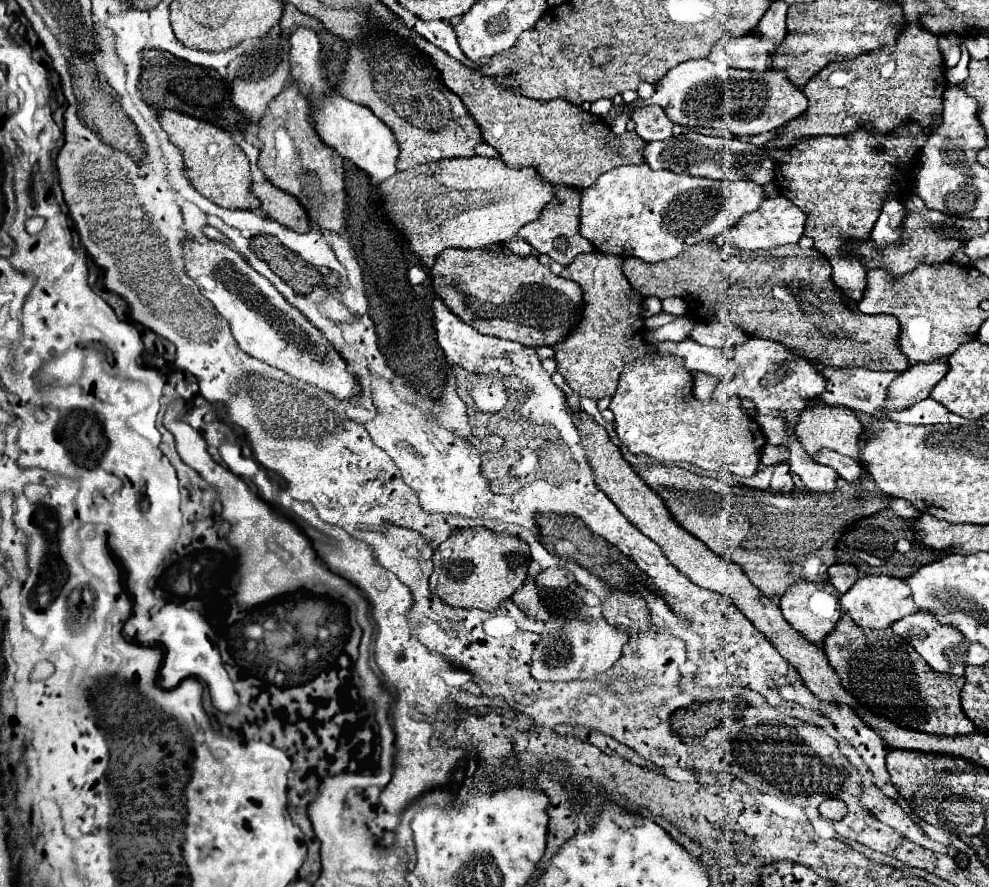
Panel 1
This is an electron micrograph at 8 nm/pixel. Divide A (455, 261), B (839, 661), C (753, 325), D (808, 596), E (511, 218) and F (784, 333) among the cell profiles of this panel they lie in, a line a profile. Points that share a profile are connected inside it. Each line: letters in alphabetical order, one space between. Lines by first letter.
A
B
C F
D
E

